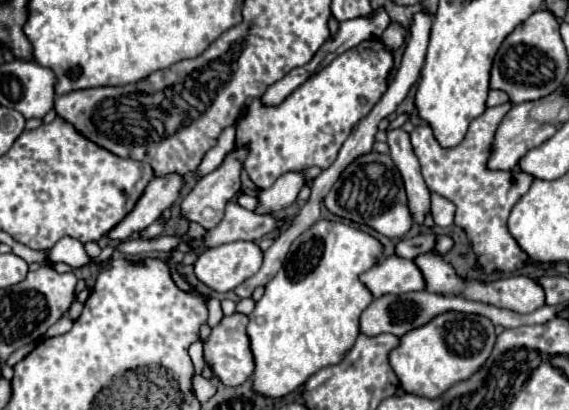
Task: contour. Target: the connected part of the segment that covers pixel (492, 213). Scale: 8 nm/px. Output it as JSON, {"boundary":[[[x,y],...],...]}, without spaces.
{"boundary":[[[509,102],[487,108],[481,116],[471,120],[463,142],[453,148],[443,148],[437,142],[437,138],[433,136],[433,128],[427,124],[417,126],[411,132],[411,144],[413,144],[415,156],[421,162],[421,174],[423,174],[427,188],[455,204],[455,208],[457,208],[455,210],[455,226],[465,230],[465,234],[471,242],[471,248],[477,256],[477,266],[481,266],[481,270],[485,274],[491,274],[493,270],[515,272],[519,268],[525,268],[531,260],[519,248],[517,240],[509,234],[507,218],[509,218],[511,208],[529,190],[529,186],[535,178],[521,170],[503,172],[503,170],[487,168],[497,126],[501,124],[503,116],[509,110],[511,110]]]}

